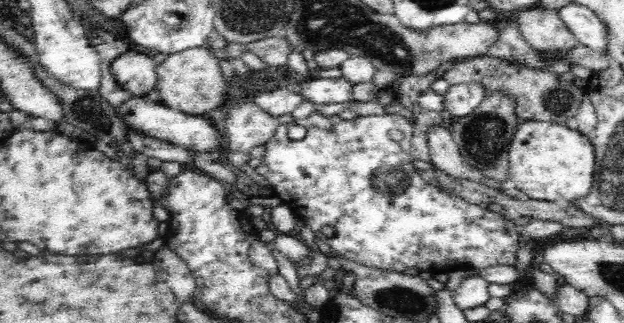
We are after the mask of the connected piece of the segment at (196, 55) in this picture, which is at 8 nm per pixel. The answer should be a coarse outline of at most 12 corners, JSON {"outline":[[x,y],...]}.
{"outline":[[204,47],[155,69],[166,108],[202,116],[223,107],[219,59]]}

